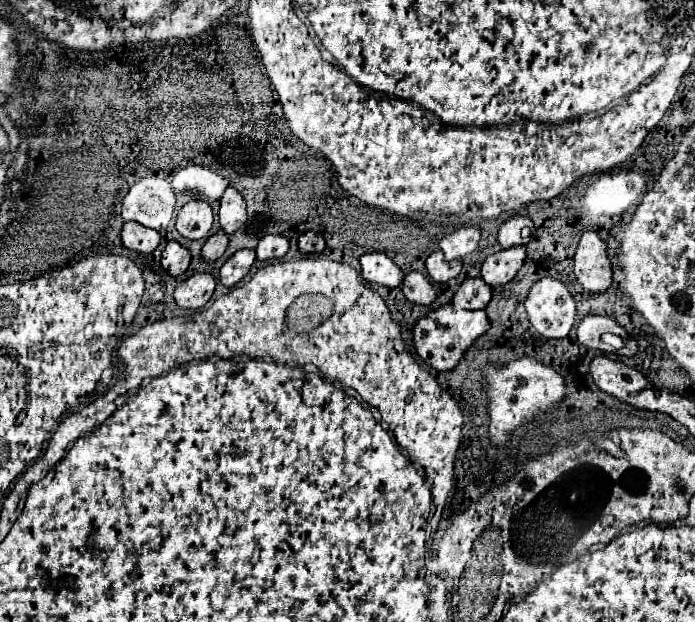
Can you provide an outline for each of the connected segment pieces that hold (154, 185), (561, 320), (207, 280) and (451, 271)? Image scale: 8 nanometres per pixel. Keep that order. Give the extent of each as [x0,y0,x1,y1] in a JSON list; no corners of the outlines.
[[123,176,175,230],[525,280,575,338],[175,274,215,310],[427,250,461,282]]

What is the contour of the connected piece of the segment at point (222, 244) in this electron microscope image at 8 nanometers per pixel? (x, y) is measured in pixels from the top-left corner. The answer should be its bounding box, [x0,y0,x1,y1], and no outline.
[201,232,227,262]

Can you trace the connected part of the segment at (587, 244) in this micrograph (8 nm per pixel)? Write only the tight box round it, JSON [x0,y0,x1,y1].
[573,230,611,292]

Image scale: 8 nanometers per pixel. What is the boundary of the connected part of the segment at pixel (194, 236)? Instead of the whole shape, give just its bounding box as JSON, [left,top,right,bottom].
[177,200,213,240]

